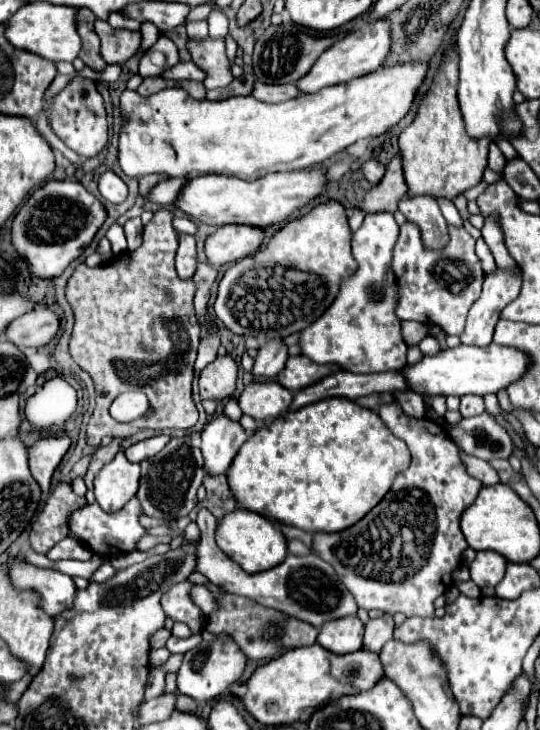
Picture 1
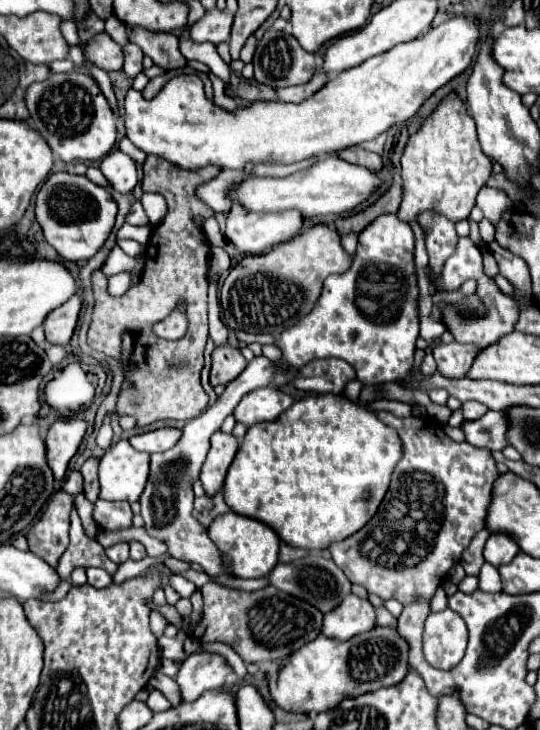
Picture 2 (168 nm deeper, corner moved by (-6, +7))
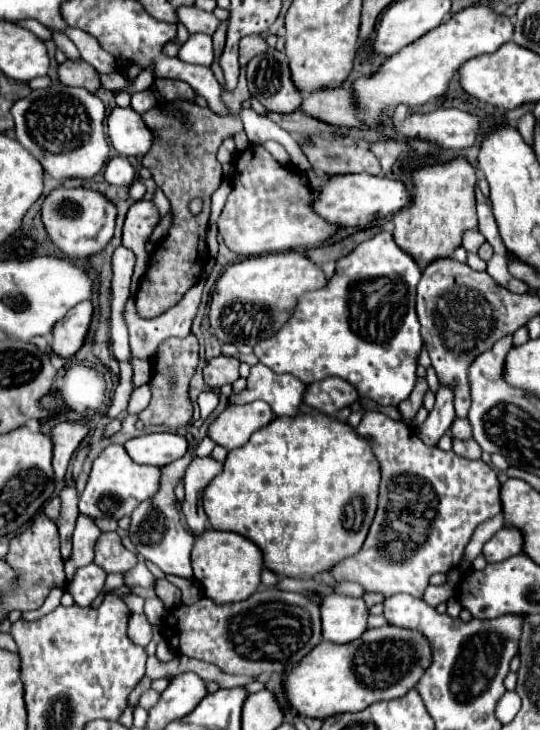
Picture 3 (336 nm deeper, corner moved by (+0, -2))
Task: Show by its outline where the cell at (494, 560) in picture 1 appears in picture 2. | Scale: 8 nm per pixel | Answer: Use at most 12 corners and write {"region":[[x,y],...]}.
{"region":[[493,533],[483,557],[493,567],[511,563],[519,547],[509,535]]}

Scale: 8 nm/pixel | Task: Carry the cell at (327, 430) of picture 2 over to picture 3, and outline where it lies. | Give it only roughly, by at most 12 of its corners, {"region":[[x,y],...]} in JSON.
{"region":[[325,414],[275,418],[203,492],[277,576],[361,550],[371,444]]}

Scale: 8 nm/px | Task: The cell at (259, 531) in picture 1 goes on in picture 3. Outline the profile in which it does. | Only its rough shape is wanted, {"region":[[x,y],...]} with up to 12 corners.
{"region":[[205,530],[193,578],[217,604],[261,586],[263,554],[235,532]]}

